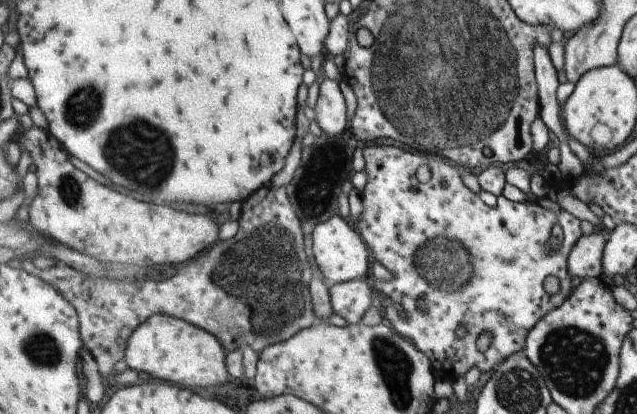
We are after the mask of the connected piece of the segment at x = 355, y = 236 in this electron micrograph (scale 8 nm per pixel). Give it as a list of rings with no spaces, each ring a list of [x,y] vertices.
[[[336,214],[328,221],[315,227],[313,236],[310,237],[310,244],[320,272],[334,284],[345,281],[366,279],[373,260],[373,254],[369,251],[367,243],[363,241],[363,235],[354,227],[349,218],[343,218]]]

